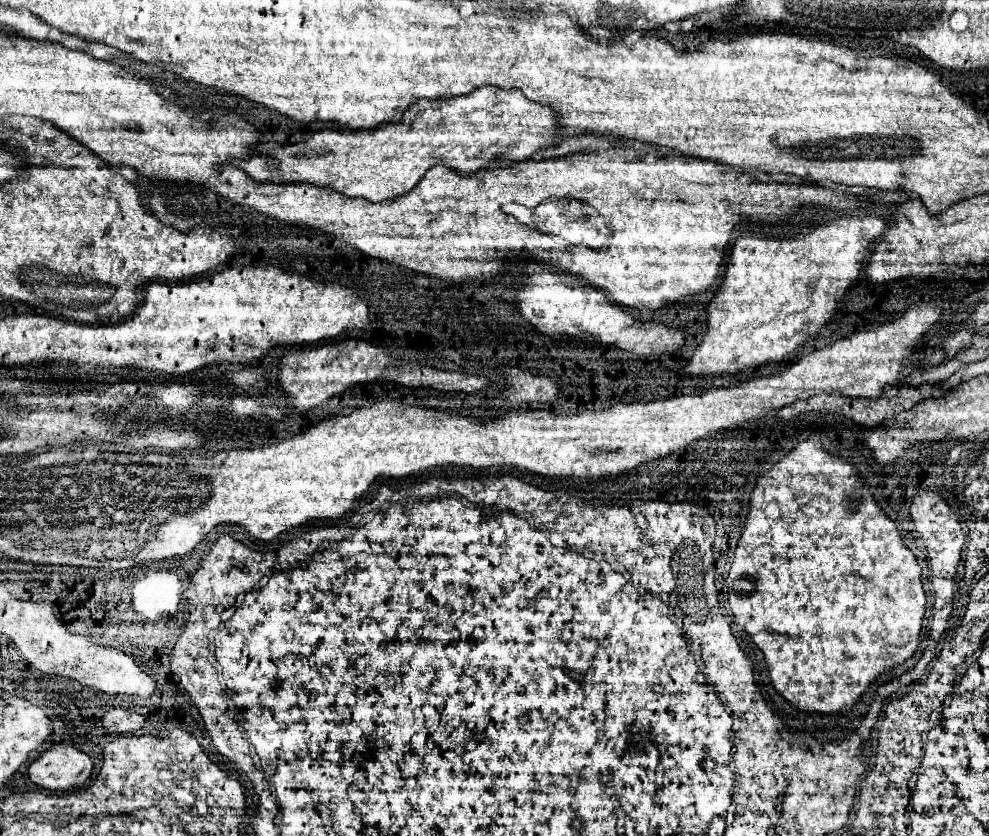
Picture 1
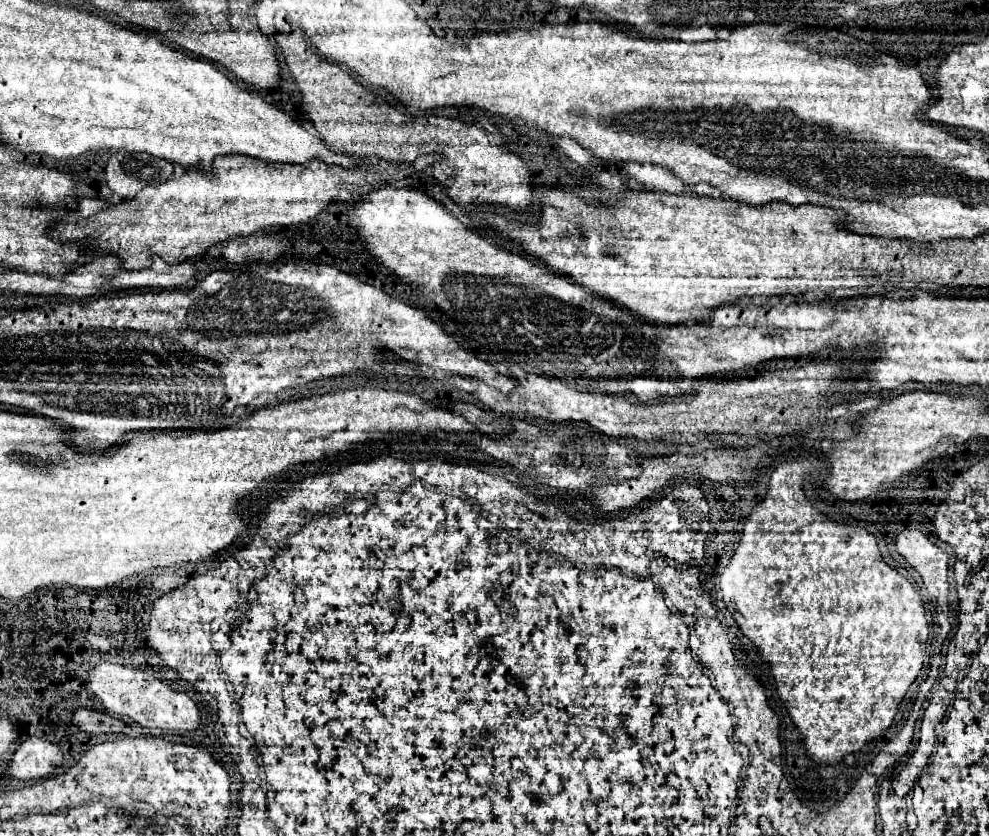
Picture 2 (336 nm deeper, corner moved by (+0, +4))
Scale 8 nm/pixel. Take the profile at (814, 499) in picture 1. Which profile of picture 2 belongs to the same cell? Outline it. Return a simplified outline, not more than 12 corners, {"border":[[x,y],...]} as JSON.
{"border":[[782,463],[720,577],[808,757],[882,737],[920,595]]}

